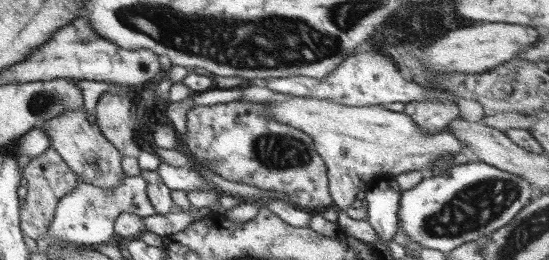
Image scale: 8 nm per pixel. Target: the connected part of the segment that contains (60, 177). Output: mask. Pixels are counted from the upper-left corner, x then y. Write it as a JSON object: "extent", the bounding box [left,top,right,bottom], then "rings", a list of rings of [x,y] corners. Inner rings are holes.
{"extent":[20,147,77,241],"rings":[[[50,147],[43,155],[32,158],[25,165],[22,171],[22,177],[27,179],[28,193],[25,198],[25,205],[20,208],[20,228],[24,235],[37,241],[37,239],[44,237],[44,233],[48,232],[59,201],[71,194],[72,189],[77,187],[77,176],[65,161],[63,161],[60,153]]]}

